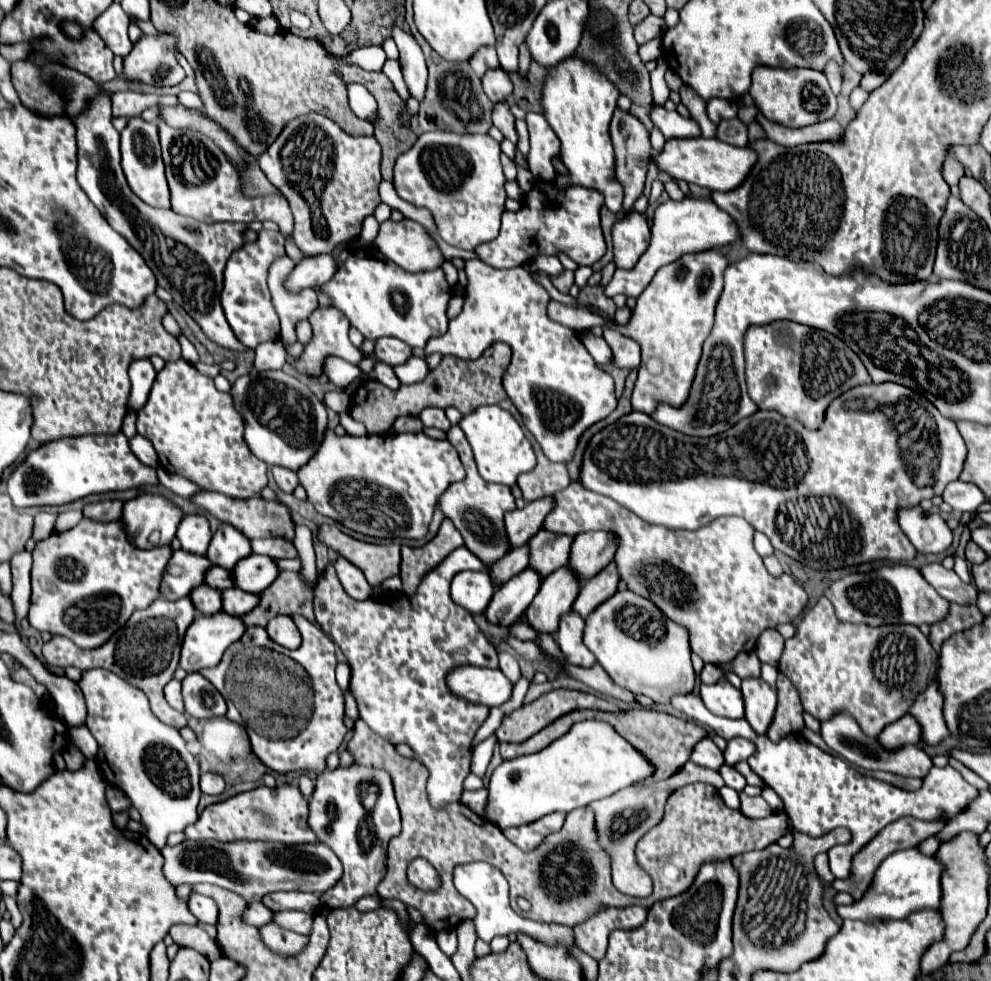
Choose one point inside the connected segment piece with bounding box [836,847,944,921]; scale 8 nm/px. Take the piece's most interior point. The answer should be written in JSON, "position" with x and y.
{"position":[908,880]}

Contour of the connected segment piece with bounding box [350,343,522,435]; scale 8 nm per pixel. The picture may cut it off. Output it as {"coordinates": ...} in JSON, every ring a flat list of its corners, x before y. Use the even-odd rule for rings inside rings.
{"coordinates":[[494,343,490,349,482,353,476,361,462,361,456,357,442,357,440,365,426,375,424,381,414,385,400,385,396,391,388,389,386,385,378,381,362,381,354,395,352,395,352,407,350,415,356,421,362,421,370,435,382,435,388,433,394,425,396,417,412,415,418,417,422,409,426,407,456,407,464,415,472,413,480,405,500,405,508,413,514,415,514,419,522,425,522,415,514,407,514,403,508,399,504,387,502,387,502,375,510,363,510,349,504,343]]}

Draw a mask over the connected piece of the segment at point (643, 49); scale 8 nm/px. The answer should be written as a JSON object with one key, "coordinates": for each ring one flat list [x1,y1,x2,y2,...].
{"coordinates":[[655,38,639,47,639,55,644,63,656,60,662,52,662,39]]}

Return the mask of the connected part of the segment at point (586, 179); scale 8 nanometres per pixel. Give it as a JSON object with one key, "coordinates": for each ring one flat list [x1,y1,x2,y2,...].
{"coordinates":[[570,57,560,65,548,69,548,81,544,83,542,91,542,105,544,117,562,141,560,147,560,161,568,169,568,175,556,177,556,187,560,191,580,185,595,189,604,195,604,205,618,213,622,209,622,185,615,179,614,147,610,141,610,119,616,109,618,89,592,65]]}

